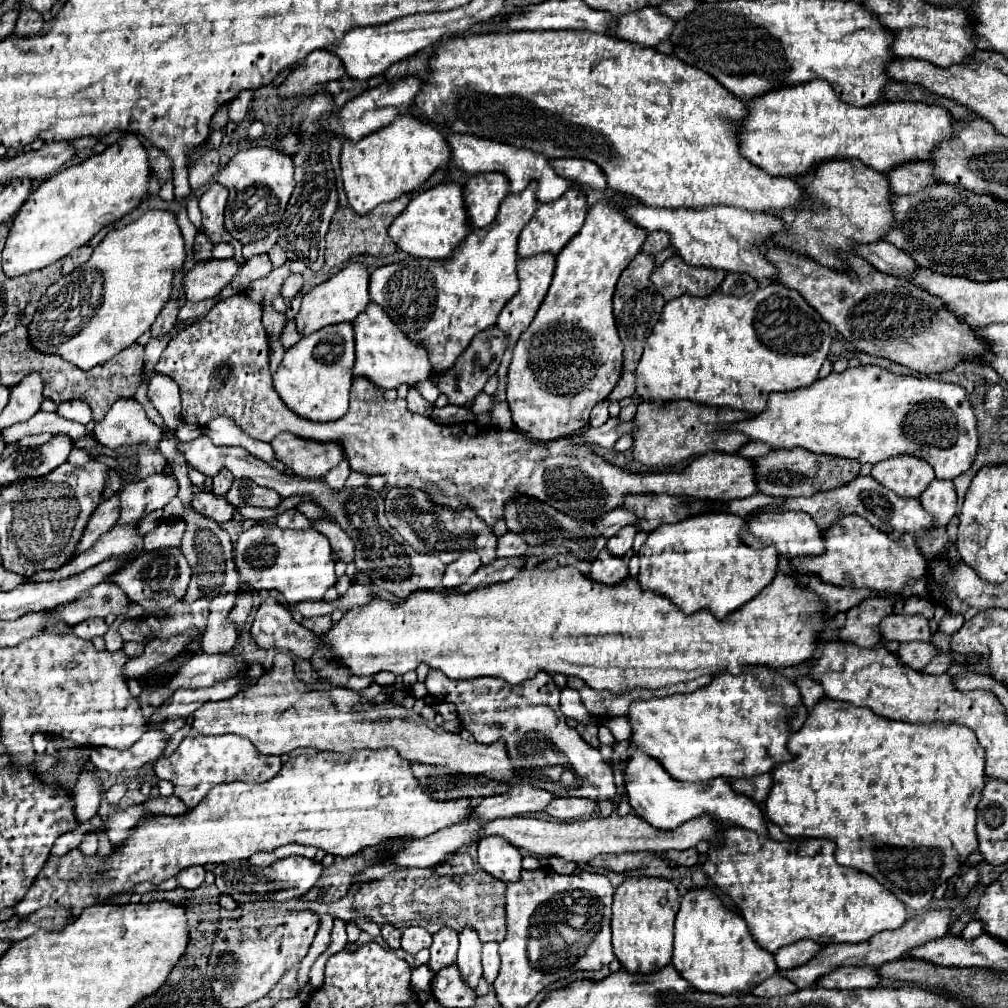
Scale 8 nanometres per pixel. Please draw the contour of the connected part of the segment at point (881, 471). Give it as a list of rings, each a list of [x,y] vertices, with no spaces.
[[[899,456],[877,462],[871,476],[903,498],[919,498],[921,492],[935,480],[933,468],[915,456]]]

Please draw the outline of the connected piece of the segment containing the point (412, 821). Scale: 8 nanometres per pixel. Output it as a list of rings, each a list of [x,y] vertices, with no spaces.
[[[395,748],[383,750],[353,750],[347,754],[339,752],[317,752],[315,756],[297,756],[283,764],[283,770],[263,784],[231,782],[219,784],[209,790],[207,798],[193,810],[183,816],[155,816],[153,820],[141,822],[131,838],[115,848],[115,852],[101,860],[99,856],[83,856],[81,850],[71,850],[67,856],[51,856],[37,880],[25,894],[25,898],[15,906],[17,916],[33,914],[43,906],[63,904],[73,908],[73,918],[81,914],[85,906],[103,902],[113,896],[129,894],[137,882],[161,884],[167,878],[173,878],[177,872],[199,866],[199,864],[223,864],[229,860],[243,860],[255,852],[273,852],[285,844],[305,844],[323,848],[333,856],[353,856],[367,846],[377,846],[383,840],[393,838],[425,838],[435,834],[441,828],[465,822],[473,818],[475,810],[469,804],[469,798],[437,802],[429,798],[417,778],[411,772],[411,762],[403,760]]]

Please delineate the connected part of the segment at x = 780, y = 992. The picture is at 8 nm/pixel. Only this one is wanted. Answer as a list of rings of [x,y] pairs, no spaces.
[[[775,974],[773,978],[767,978],[765,982],[761,982],[759,986],[755,986],[755,990],[751,990],[755,996],[787,996],[793,994],[797,990],[797,986],[793,982],[787,982],[785,978],[781,978],[779,974]]]

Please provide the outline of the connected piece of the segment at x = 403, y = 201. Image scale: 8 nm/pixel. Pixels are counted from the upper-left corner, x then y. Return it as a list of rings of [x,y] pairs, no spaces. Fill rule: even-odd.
[[[407,194],[407,198],[397,198],[395,202],[391,202],[387,206],[379,206],[371,214],[365,214],[365,216],[355,214],[349,206],[339,208],[333,214],[333,220],[331,220],[331,226],[329,226],[329,232],[327,232],[325,264],[333,268],[333,266],[349,262],[355,256],[391,256],[397,250],[397,246],[389,238],[387,228],[403,212],[403,208],[409,204],[409,200],[411,200],[411,194]]]

